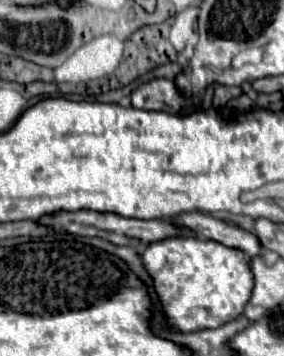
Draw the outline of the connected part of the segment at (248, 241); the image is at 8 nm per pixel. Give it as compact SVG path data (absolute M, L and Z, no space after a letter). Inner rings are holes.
M199 211L183 213L177 219L173 219L173 223L187 229L187 231L191 231L199 239L217 241L217 243L221 243L225 247L239 249L249 257L257 257L263 251L261 241L253 231L229 225L225 221L213 219L211 215L205 215L205 213L199 213Z

